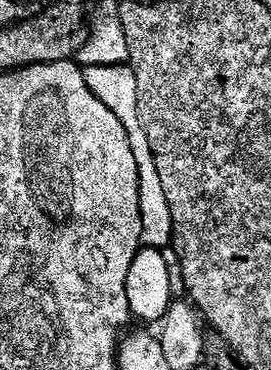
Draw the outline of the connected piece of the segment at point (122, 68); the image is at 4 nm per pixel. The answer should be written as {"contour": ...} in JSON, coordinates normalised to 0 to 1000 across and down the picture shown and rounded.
{"contour":[[[339,176],[314,184],[325,241],[443,316],[443,338],[472,359],[487,381],[487,403],[502,414],[502,446],[517,457],[517,576],[524,578],[524,651],[535,665],[613,673],[631,665],[642,641],[642,600],[620,565],[620,532],[605,532],[605,500],[590,500],[590,468],[576,457],[576,435],[561,424],[561,403],[546,392],[546,370],[517,327],[509,292],[509,243],[502,241],[502,197],[476,176]]]}

